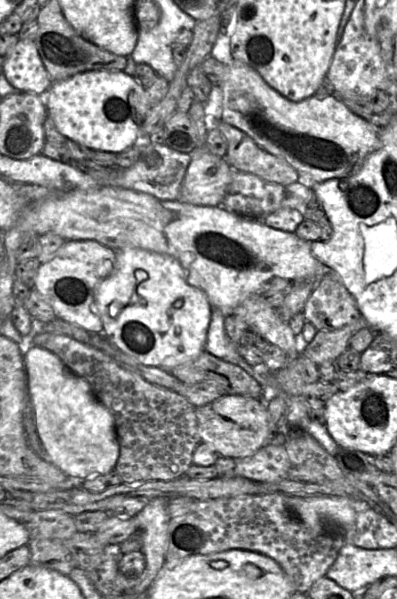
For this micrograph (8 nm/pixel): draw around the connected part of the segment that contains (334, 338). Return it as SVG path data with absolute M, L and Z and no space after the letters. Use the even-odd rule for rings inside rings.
M360 317L356 322L338 330L317 330L313 340L303 350L306 356L315 364L336 359L349 348L352 336L361 328L369 327L365 318Z

